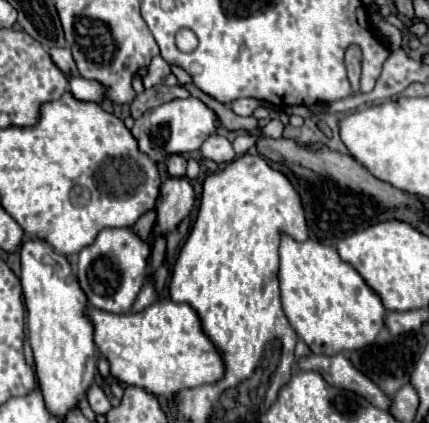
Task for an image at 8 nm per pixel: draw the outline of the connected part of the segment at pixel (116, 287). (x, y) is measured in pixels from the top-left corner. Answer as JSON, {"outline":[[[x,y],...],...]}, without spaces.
{"outline":[[[133,227],[103,229],[95,243],[85,247],[77,257],[77,281],[89,305],[109,313],[129,313],[139,289],[145,283],[149,253],[149,243],[143,241]]]}

